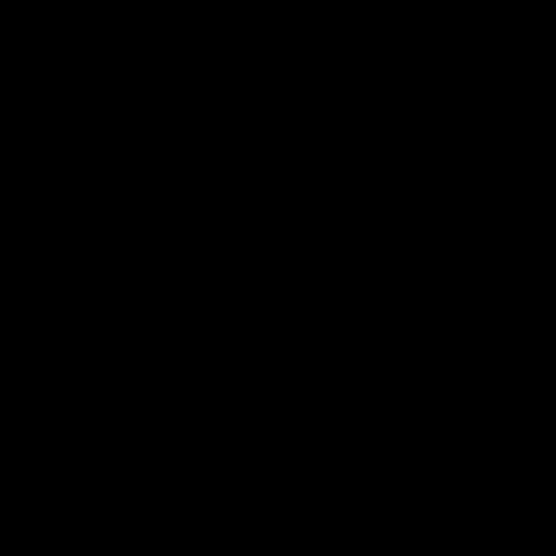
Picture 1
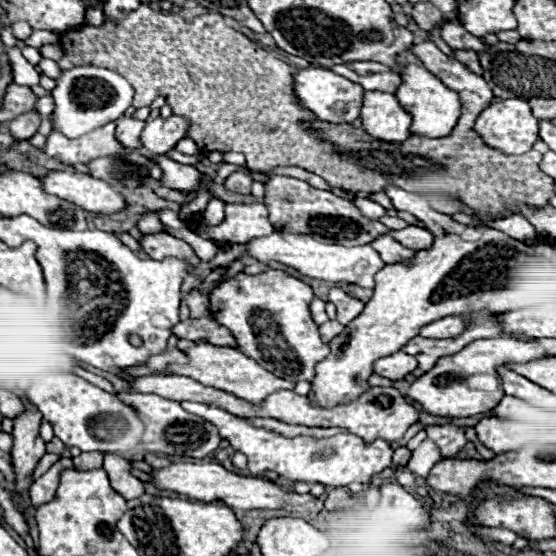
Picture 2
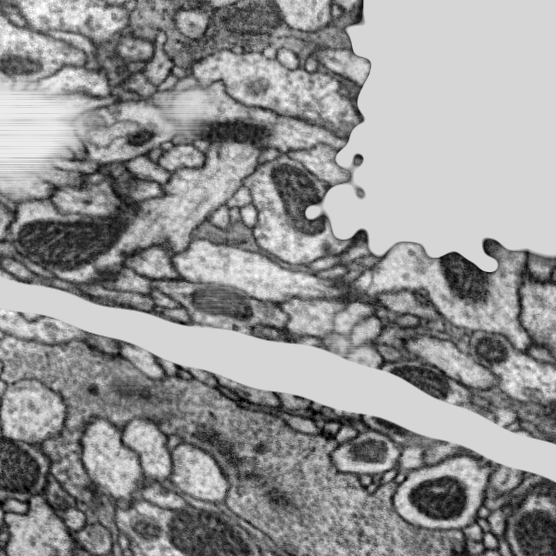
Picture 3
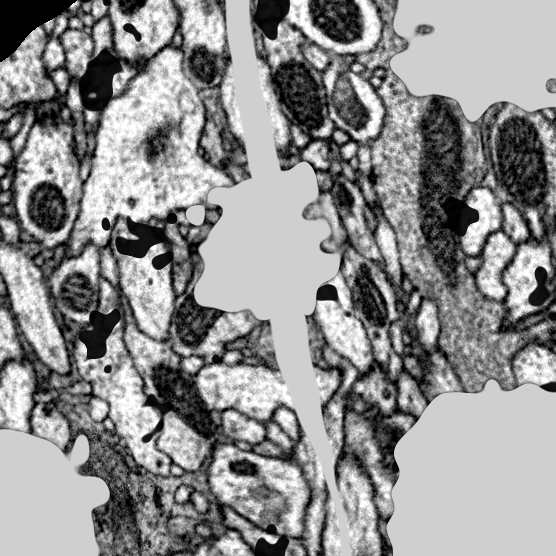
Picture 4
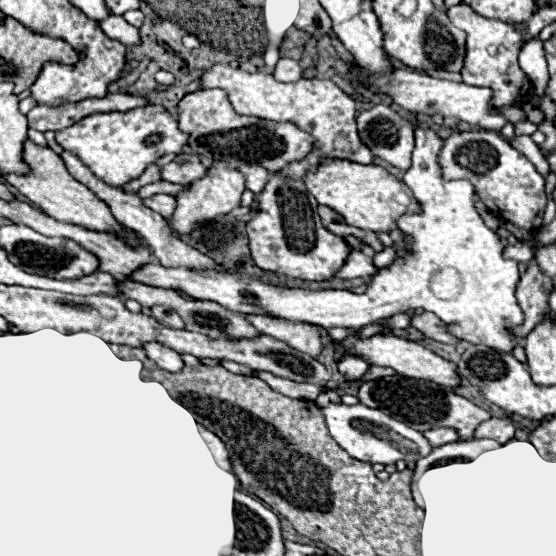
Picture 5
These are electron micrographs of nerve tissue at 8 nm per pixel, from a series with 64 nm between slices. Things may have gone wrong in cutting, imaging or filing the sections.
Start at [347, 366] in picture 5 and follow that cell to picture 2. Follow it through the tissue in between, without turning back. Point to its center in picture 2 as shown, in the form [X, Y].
[185, 177]

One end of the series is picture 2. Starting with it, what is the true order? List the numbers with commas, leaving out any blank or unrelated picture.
2, 3, 4, 5

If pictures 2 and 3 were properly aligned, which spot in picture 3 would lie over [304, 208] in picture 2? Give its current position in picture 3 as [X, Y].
[252, 323]

